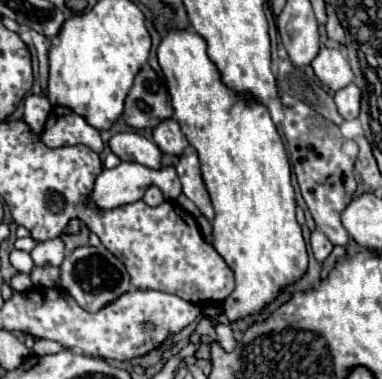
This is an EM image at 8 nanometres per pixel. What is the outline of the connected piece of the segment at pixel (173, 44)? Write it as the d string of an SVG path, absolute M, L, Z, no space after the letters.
M168 31L166 37L162 39L160 47L158 47L158 63L162 67L162 73L164 73L164 79L166 79L166 87L168 87L168 93L172 97L172 107L174 107L174 119L180 123L182 127L182 133L186 135L186 139L190 141L190 145L198 151L198 157L200 157L200 169L202 169L202 179L204 179L204 185L210 193L210 199L212 199L212 205L214 205L214 219L210 221L212 223L212 247L218 251L218 255L226 261L226 265L234 271L236 275L236 289L230 293L230 297L222 303L222 313L228 317L230 323L242 319L242 317L248 317L248 315L258 315L262 313L280 293L286 285L292 285L294 281L302 279L306 275L306 269L308 269L308 253L306 253L306 243L304 243L304 237L302 237L302 229L296 221L296 215L294 215L294 209L296 209L296 201L294 201L294 187L292 187L292 175L290 175L290 163L288 163L288 155L284 151L284 145L282 145L282 139L270 119L270 113L264 105L260 103L248 103L244 101L242 95L236 95L232 93L222 81L220 81L220 75L218 75L218 69L216 65L208 59L208 53L206 53L206 41L198 35L198 33L192 33L192 31Z

